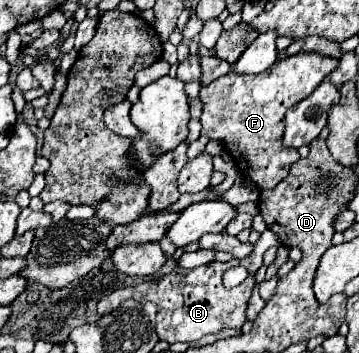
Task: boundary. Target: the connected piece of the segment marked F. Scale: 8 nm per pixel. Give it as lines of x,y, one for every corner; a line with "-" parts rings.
297,53
277,61
259,75
223,75
219,81
201,87
201,135
221,141
241,171
245,171
259,189
273,189
287,177
287,171
299,159
295,149
285,149
281,143
287,109
309,97
337,65
339,59
323,57
319,53

